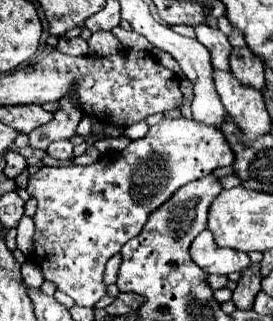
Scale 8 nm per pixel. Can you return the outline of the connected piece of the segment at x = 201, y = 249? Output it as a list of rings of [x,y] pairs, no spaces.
[[[202,231],[194,239],[190,247],[190,255],[202,271],[216,275],[230,275],[234,271],[242,271],[250,263],[250,257],[246,253],[216,247],[210,231]]]

